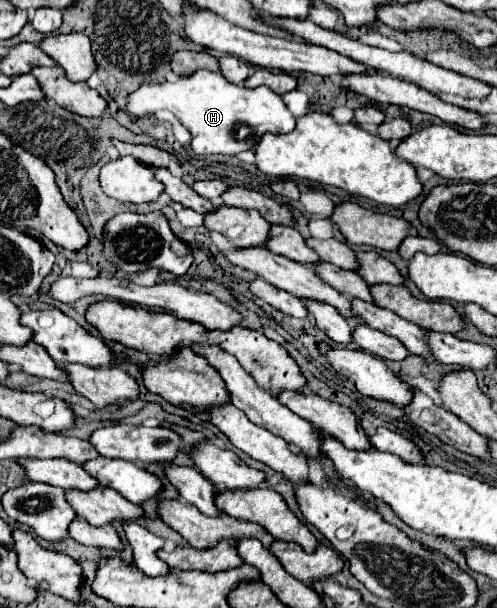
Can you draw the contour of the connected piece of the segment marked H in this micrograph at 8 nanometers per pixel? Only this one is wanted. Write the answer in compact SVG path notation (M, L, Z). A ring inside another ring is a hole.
M197 71L195 75L183 77L173 85L145 83L127 97L127 111L141 119L163 109L175 113L181 123L191 131L191 147L199 155L237 155L241 151L255 149L257 141L265 133L291 133L295 129L295 117L283 103L281 95L267 87L247 89L243 85L233 85L221 73L213 71ZM239 125L249 125L255 131L253 139L249 137L245 141L237 141L235 129Z

